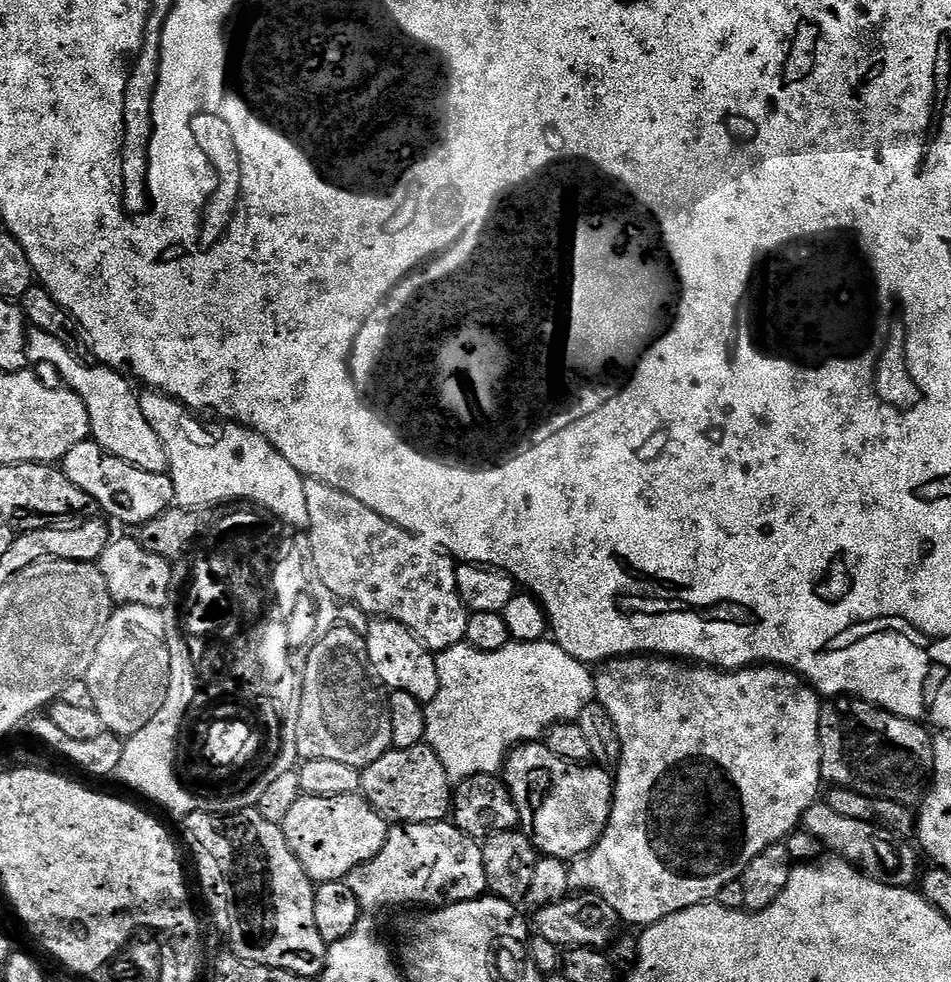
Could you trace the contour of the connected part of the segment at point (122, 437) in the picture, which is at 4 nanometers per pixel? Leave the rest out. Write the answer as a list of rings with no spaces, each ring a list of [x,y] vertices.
[[[31,331],[28,340],[28,359],[33,365],[49,364],[60,371],[60,376],[71,391],[78,394],[87,404],[91,414],[91,439],[101,444],[110,454],[151,472],[168,472],[168,454],[162,444],[162,438],[154,434],[154,426],[146,422],[146,414],[142,414],[140,397],[137,389],[132,389],[133,381],[125,373],[116,372],[99,362],[83,364],[76,357],[77,353],[67,348],[58,338],[45,332]]]

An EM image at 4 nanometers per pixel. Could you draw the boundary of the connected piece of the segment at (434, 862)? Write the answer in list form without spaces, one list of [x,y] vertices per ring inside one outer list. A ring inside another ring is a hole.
[[[451,822],[392,824],[386,846],[370,862],[352,871],[346,882],[365,913],[403,904],[424,904],[420,906],[435,910],[445,904],[476,900],[488,892],[481,841],[470,838]]]

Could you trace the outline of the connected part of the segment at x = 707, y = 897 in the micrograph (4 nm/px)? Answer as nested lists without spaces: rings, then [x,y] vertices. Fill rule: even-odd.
[[[637,654],[635,656],[621,656],[615,660],[607,661],[595,673],[594,679],[596,682],[595,699],[608,711],[610,718],[614,718],[614,726],[618,726],[618,738],[622,738],[622,758],[614,769],[616,793],[612,799],[612,814],[608,819],[608,826],[602,838],[591,851],[571,861],[568,869],[568,886],[569,889],[575,890],[577,893],[593,892],[602,898],[606,898],[606,902],[610,902],[610,906],[614,906],[614,910],[625,925],[640,924],[639,926],[647,926],[656,924],[670,914],[678,914],[678,910],[686,910],[690,906],[698,906],[699,904],[715,901],[718,890],[722,890],[722,886],[726,886],[726,882],[739,880],[743,876],[746,866],[750,866],[750,862],[754,862],[754,858],[758,858],[758,854],[762,854],[762,850],[766,850],[766,846],[774,846],[781,843],[788,835],[797,831],[798,825],[803,821],[808,807],[811,804],[817,803],[819,796],[816,795],[819,794],[820,788],[822,792],[822,781],[820,778],[820,706],[822,697],[804,677],[792,671],[792,669],[779,666],[749,666],[735,670],[721,670],[711,666],[701,666],[696,662],[681,662],[676,658],[665,658],[659,654]]]

